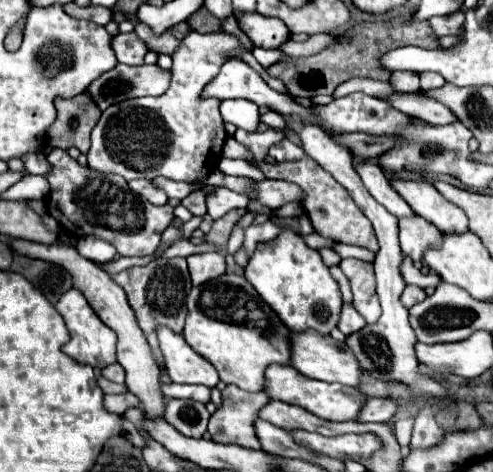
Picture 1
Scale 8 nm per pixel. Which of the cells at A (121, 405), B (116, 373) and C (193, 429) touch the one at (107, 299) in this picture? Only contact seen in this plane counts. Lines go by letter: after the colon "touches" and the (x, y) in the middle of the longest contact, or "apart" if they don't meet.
A: touches (135, 396)
B: touches (123, 370)
C: touches (164, 408)

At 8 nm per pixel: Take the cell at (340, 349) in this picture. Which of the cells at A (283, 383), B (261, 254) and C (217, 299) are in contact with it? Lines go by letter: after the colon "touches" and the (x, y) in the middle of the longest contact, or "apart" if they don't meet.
A: touches (321, 379)
B: touches (312, 330)
C: touches (290, 348)

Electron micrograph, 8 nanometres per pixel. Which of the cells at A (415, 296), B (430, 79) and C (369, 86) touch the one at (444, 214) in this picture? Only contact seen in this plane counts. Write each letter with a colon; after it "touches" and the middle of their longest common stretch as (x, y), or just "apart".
A: apart
B: apart
C: apart

